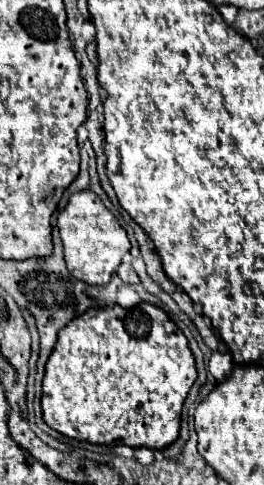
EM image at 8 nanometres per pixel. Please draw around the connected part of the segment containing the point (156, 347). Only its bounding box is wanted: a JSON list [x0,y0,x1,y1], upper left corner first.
[42,303,196,449]

